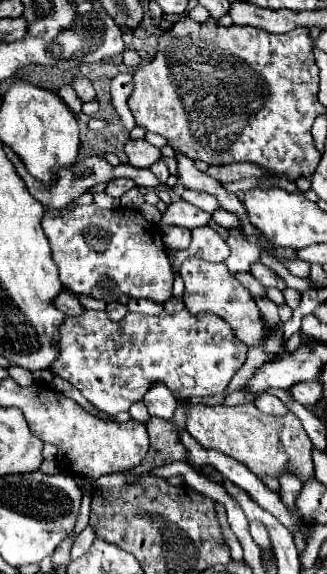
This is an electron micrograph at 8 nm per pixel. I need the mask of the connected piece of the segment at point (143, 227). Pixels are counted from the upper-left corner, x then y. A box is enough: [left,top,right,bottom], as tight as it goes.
[41,206,173,304]

